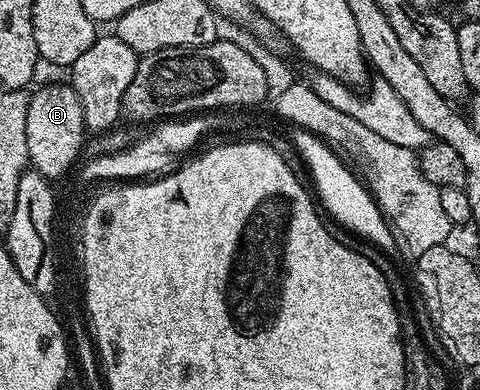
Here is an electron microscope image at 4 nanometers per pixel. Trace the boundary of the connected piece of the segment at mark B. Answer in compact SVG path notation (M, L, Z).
M43 85L35 94L30 94L25 123L25 143L29 165L34 172L48 179L63 177L71 168L72 172L80 160L83 133L87 132L81 99L77 97L77 91L72 85Z

